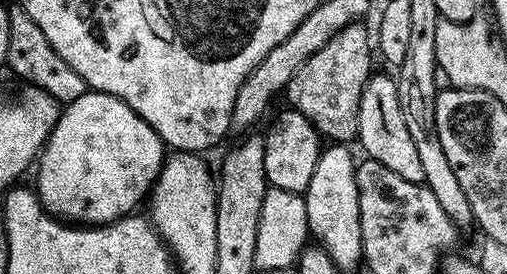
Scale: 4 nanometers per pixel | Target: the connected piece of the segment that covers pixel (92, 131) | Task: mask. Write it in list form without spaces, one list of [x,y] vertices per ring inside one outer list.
[[[87,91],[81,98],[63,106],[61,115],[48,136],[48,142],[40,150],[38,164],[34,169],[34,192],[40,198],[41,205],[57,219],[80,227],[109,225],[120,217],[129,216],[135,210],[132,208],[149,196],[160,168],[164,166],[165,156],[164,140],[126,102],[109,93]]]

